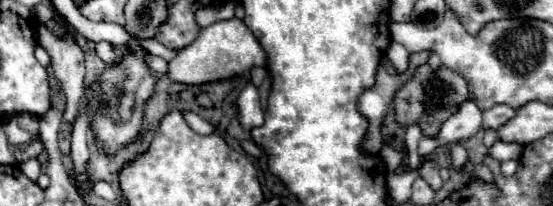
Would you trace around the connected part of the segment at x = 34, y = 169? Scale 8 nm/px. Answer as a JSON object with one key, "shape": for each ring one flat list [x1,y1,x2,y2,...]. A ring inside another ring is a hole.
{"shape":[[30,159,30,161,20,163,20,171,22,171,28,179,32,179,32,181,36,181,38,175,42,173,42,171,40,171,40,163,38,163,36,159]]}

